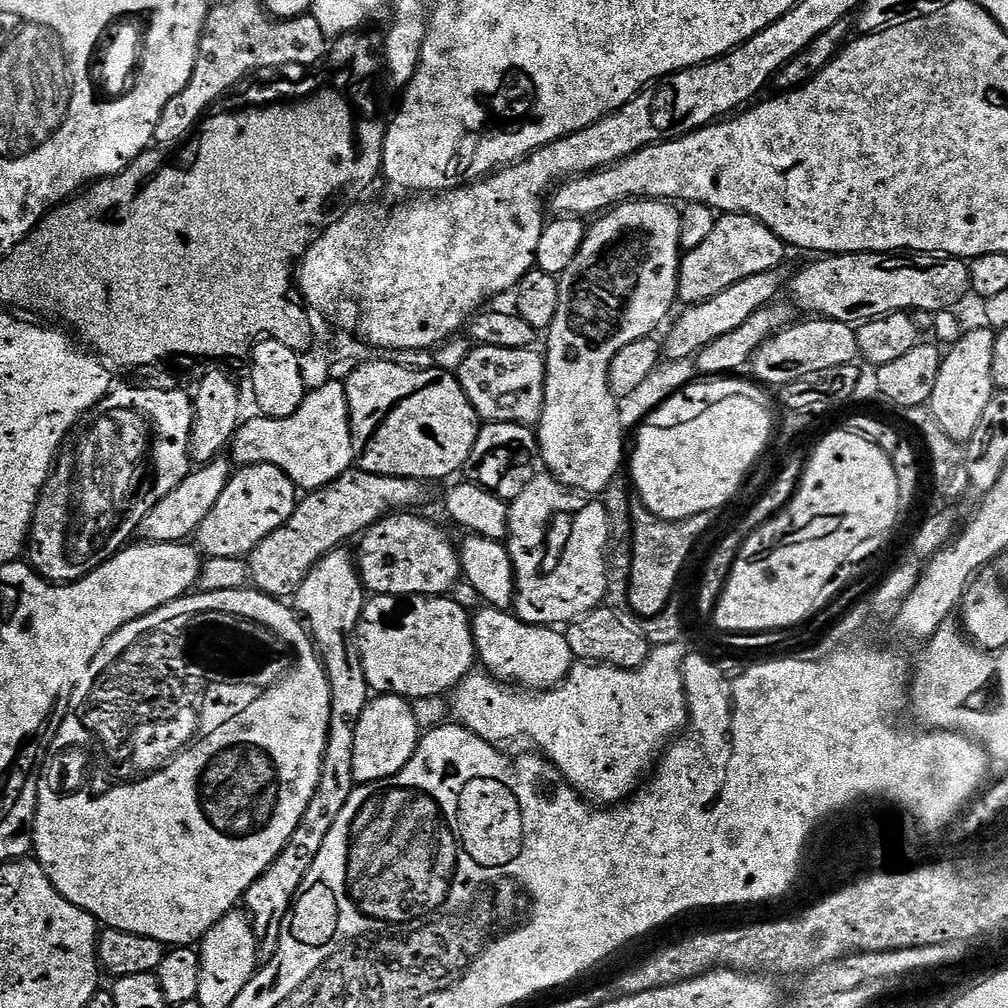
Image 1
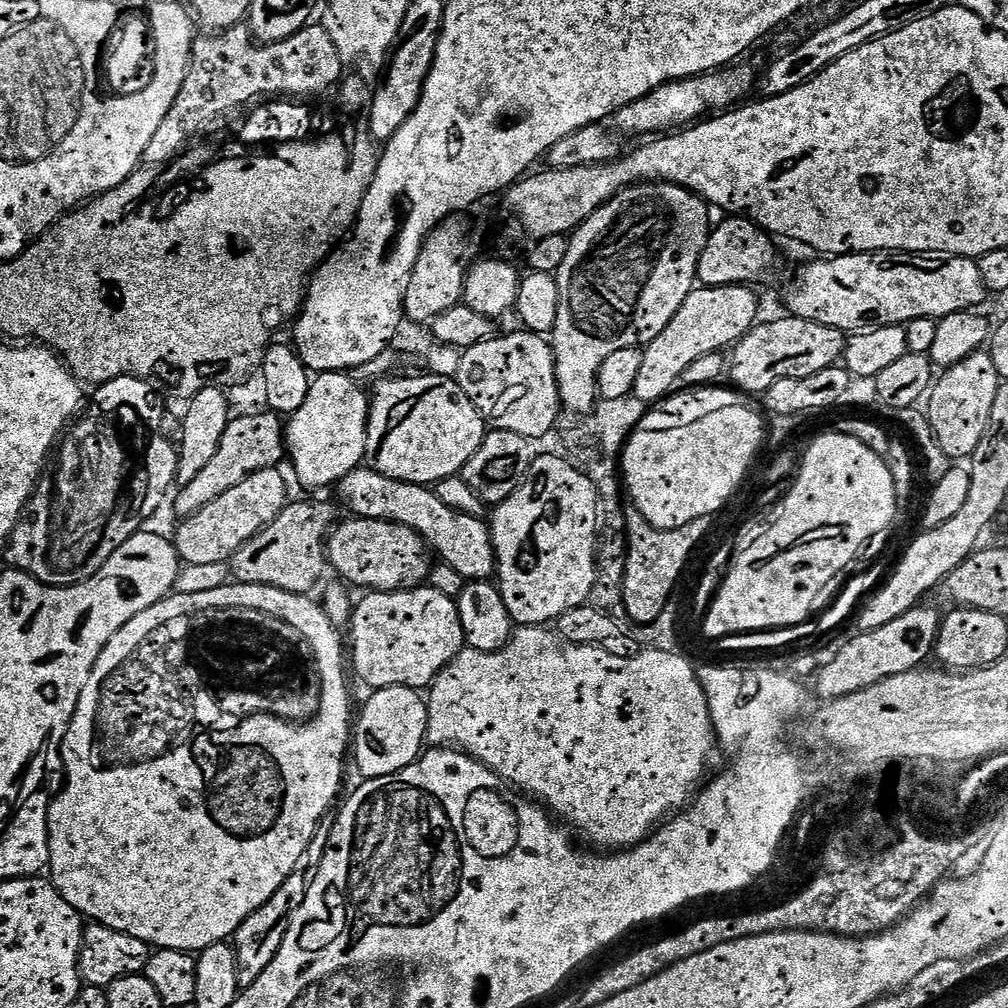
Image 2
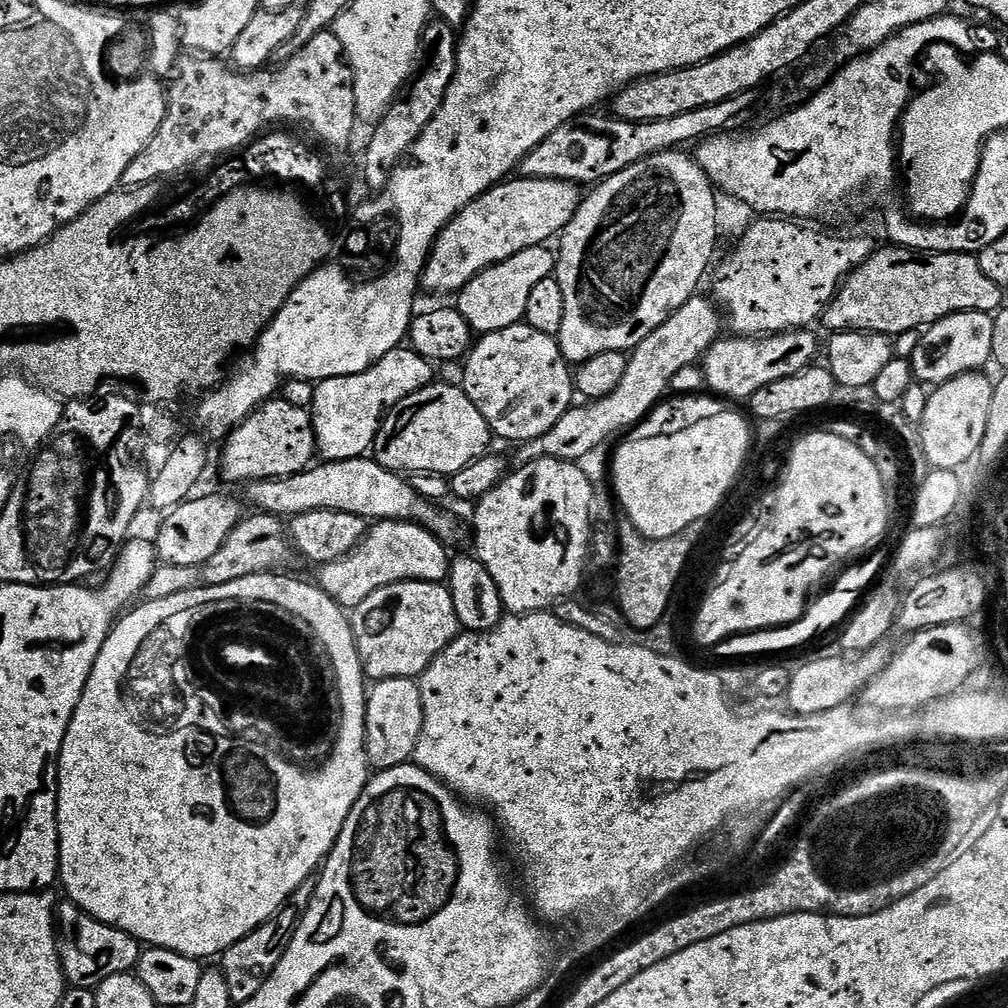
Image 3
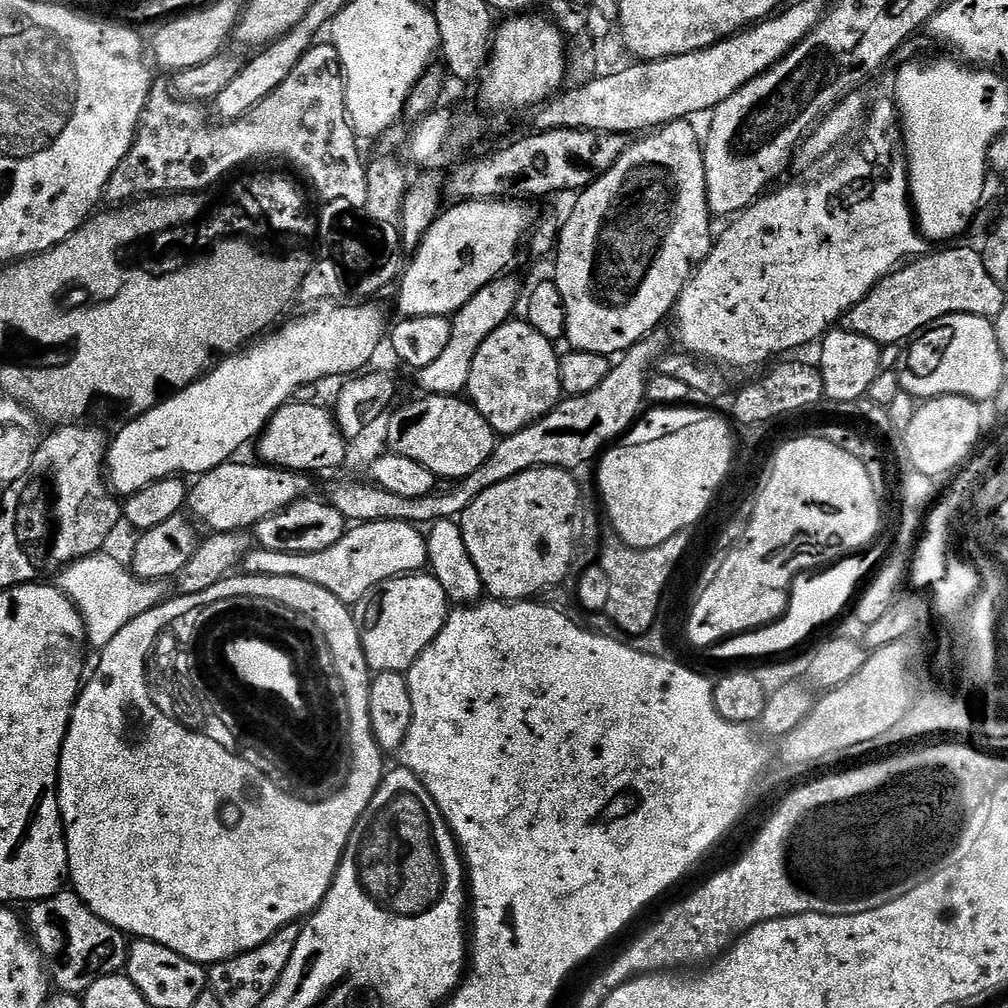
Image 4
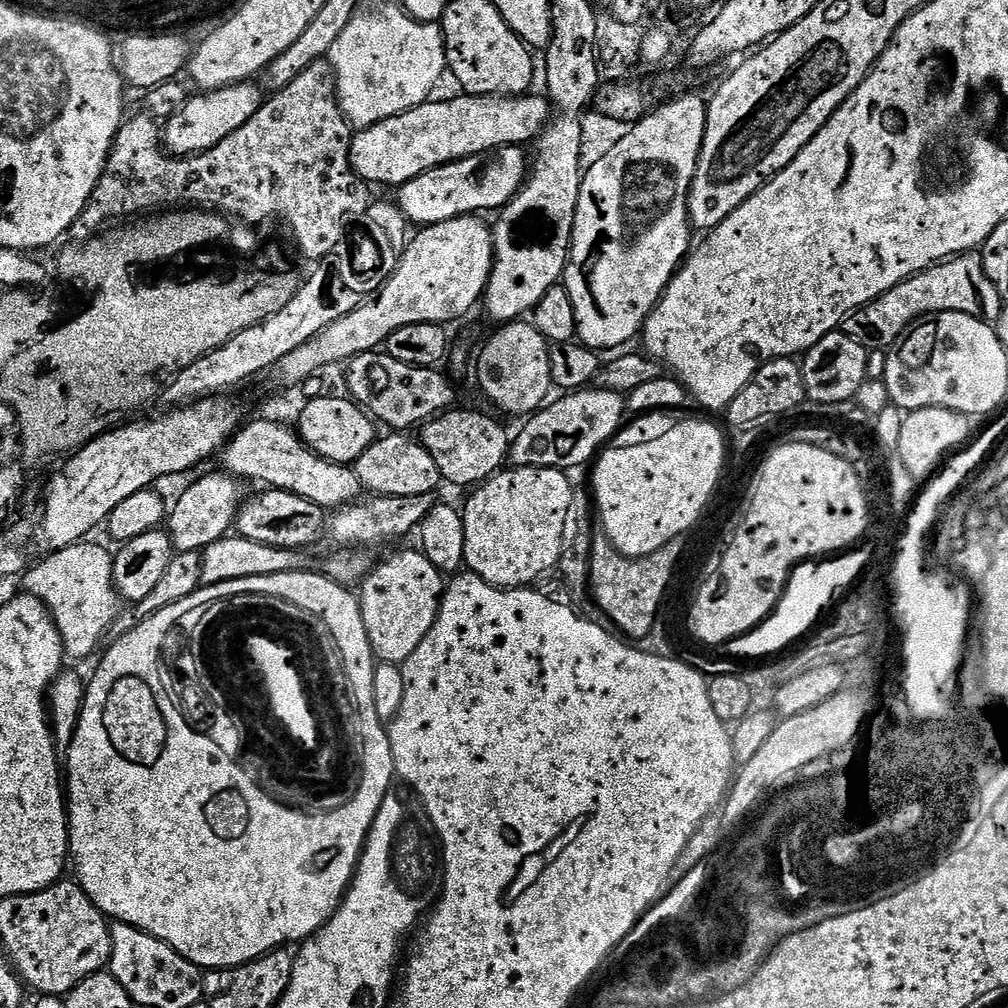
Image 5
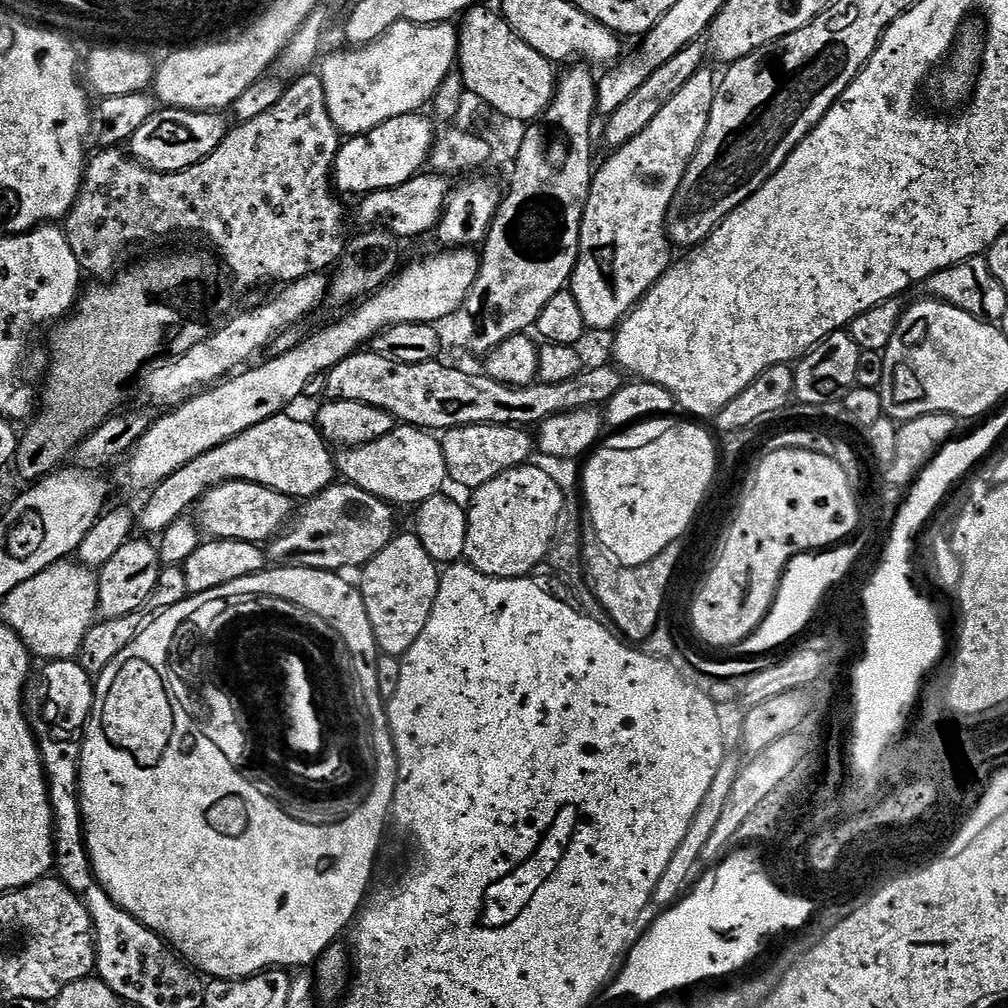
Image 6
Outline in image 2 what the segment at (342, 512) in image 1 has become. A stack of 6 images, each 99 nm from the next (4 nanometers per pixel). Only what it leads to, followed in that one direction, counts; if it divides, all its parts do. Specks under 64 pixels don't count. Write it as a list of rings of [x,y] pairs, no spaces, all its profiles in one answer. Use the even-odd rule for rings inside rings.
[[[290,502],[250,542],[243,544],[230,561],[230,572],[239,583],[278,586],[278,590],[311,593],[316,579],[326,572],[326,541],[337,523],[336,512],[328,504]]]

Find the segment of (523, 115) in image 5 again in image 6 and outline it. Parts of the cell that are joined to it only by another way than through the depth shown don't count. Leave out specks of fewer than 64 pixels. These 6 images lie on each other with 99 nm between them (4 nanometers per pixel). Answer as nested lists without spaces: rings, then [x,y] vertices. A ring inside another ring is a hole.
[[[413,114],[390,118],[390,122],[374,126],[374,130],[345,139],[341,143],[340,153],[336,156],[335,191],[340,194],[367,194],[383,188],[402,186],[402,182],[421,175],[422,169],[429,163],[433,133],[433,121],[427,115],[424,117],[424,114]]]

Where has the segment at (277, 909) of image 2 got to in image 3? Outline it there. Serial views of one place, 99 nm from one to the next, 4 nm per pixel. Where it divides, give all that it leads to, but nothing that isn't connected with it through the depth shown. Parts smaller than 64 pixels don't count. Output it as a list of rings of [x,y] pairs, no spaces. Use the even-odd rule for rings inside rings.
[[[315,879],[302,882],[302,886],[298,886],[298,890],[294,890],[294,894],[287,904],[271,920],[267,920],[265,924],[258,926],[250,934],[246,934],[246,938],[234,942],[234,946],[227,948],[219,957],[218,968],[226,978],[226,986],[230,989],[233,1005],[243,1006],[246,1002],[250,1002],[250,998],[254,998],[254,994],[258,994],[258,990],[262,990],[262,986],[266,986],[266,978],[270,978],[270,974],[274,974],[278,962],[282,962],[292,941],[292,934],[296,931],[296,926],[304,911],[310,906],[315,893]]]

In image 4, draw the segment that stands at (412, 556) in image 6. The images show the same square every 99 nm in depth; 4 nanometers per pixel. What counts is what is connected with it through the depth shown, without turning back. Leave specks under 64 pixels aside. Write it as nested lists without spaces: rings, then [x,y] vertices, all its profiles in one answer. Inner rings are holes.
[[[413,574],[398,576],[381,584],[367,597],[363,608],[364,613],[358,616],[362,638],[360,649],[366,652],[366,662],[373,673],[407,673],[422,650],[438,638],[442,626],[448,621],[450,603],[434,575]]]

